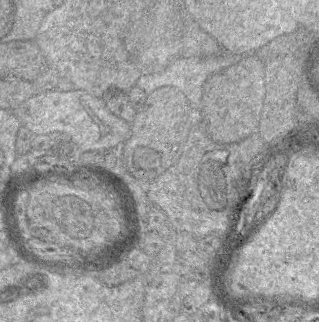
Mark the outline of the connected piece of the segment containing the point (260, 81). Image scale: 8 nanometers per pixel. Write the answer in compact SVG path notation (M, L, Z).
M255 54L242 56L238 63L210 76L203 86L200 120L216 143L237 143L257 132L265 98L265 67Z

